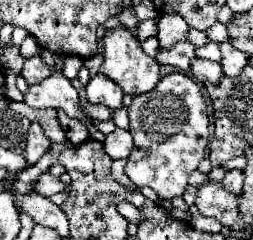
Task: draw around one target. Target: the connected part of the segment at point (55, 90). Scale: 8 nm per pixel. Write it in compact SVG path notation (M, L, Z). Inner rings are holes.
M52 71L48 79L42 83L30 85L30 91L24 95L24 101L30 107L56 107L64 109L66 115L80 119L84 125L96 125L96 119L92 119L88 113L84 113L84 107L80 107L80 95L72 87L72 81L64 77L62 71Z

